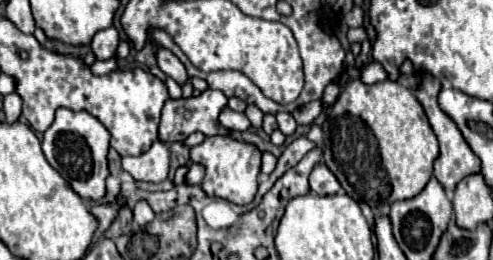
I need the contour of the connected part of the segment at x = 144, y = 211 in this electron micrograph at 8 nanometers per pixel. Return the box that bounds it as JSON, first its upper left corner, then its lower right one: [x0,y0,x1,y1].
[132,200,154,226]

